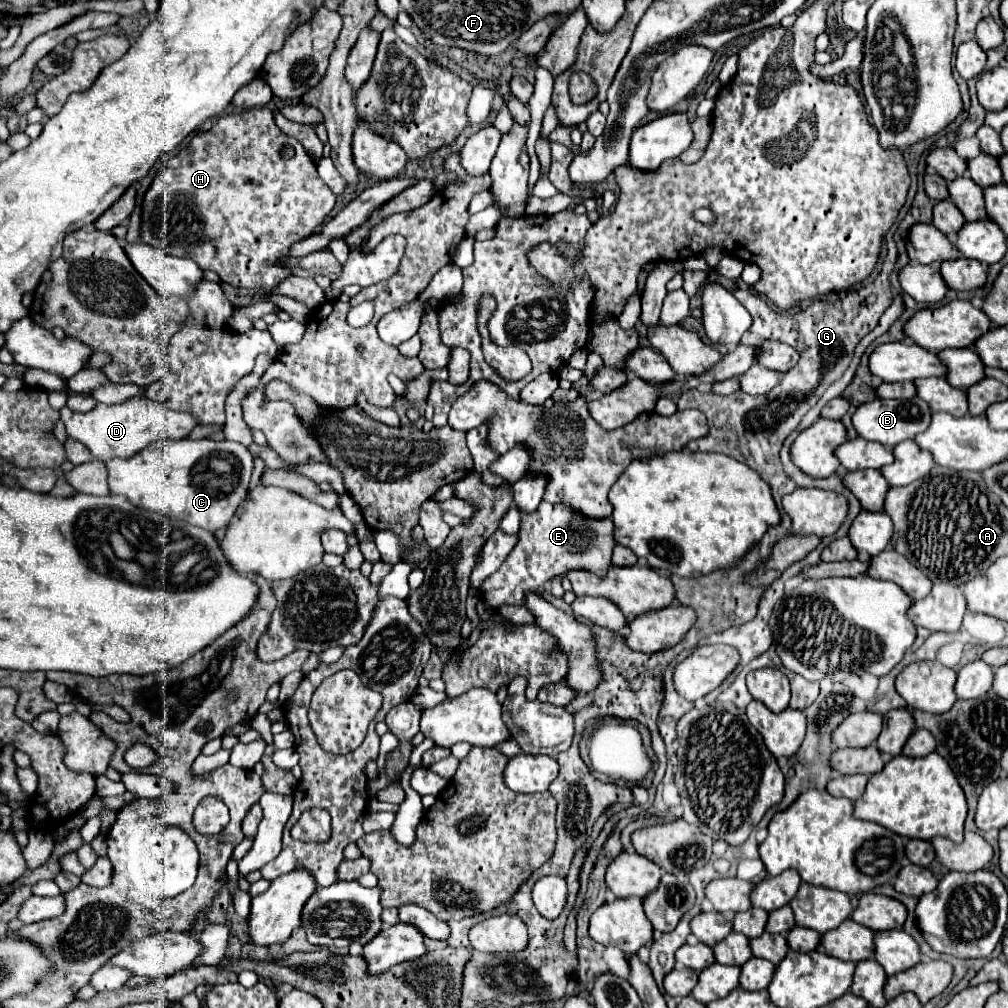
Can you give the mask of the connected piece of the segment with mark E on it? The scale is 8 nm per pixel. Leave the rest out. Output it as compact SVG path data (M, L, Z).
M540 502L536 512L522 516L518 544L504 564L482 582L480 596L492 608L498 608L500 604L524 604L524 596L528 592L538 592L546 580L568 574L574 568L604 576L610 566L612 548L614 540L610 518L590 520L562 504Z

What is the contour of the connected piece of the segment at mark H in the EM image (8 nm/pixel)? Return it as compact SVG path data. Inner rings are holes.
M268 106L230 112L218 118L210 130L196 134L190 144L160 170L144 198L142 240L170 256L190 258L202 270L214 270L222 282L268 292L290 274L276 266L280 258L288 256L290 244L310 236L324 222L335 203L336 196L318 176L312 156L296 138L280 132ZM282 144L290 144L296 156L290 160L282 158Z

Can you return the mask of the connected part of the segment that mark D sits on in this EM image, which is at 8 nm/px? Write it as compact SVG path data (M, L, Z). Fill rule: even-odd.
M134 396L120 404L96 404L90 412L80 414L72 412L70 408L60 410L60 418L66 426L66 432L70 438L82 442L88 446L88 450L96 456L96 460L108 460L114 456L132 456L146 448L148 444L156 440L178 440L186 438L196 424L192 416L186 412L172 412L170 408L164 408L162 402L152 400L148 396Z

